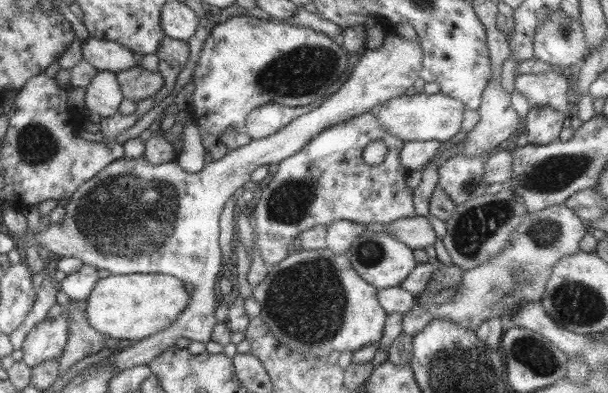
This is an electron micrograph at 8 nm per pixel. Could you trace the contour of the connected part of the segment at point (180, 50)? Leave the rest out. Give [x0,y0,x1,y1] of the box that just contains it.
[156,36,189,95]

